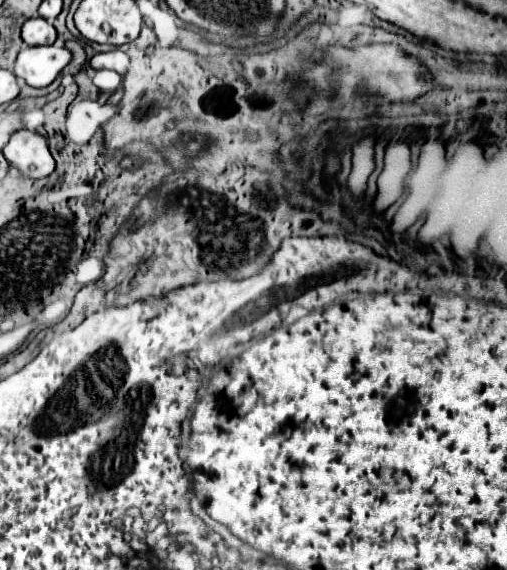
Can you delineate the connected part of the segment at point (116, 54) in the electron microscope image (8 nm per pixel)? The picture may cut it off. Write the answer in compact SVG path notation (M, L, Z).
M111 50L111 52L105 52L105 54L95 54L91 60L89 60L89 66L93 70L115 70L119 74L125 74L127 68L129 68L129 56L121 50Z

